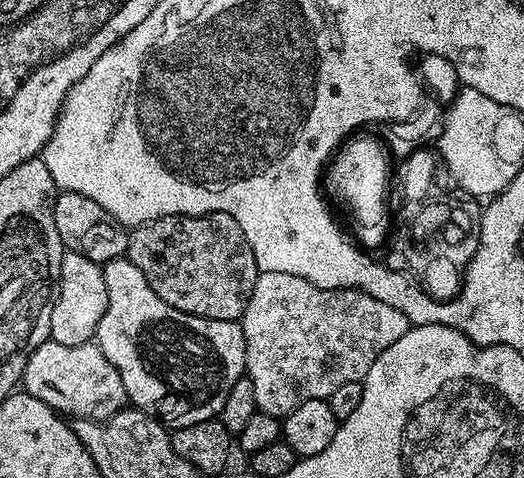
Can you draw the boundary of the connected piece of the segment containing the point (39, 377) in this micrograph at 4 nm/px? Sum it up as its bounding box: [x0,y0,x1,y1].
[20,340,128,422]

